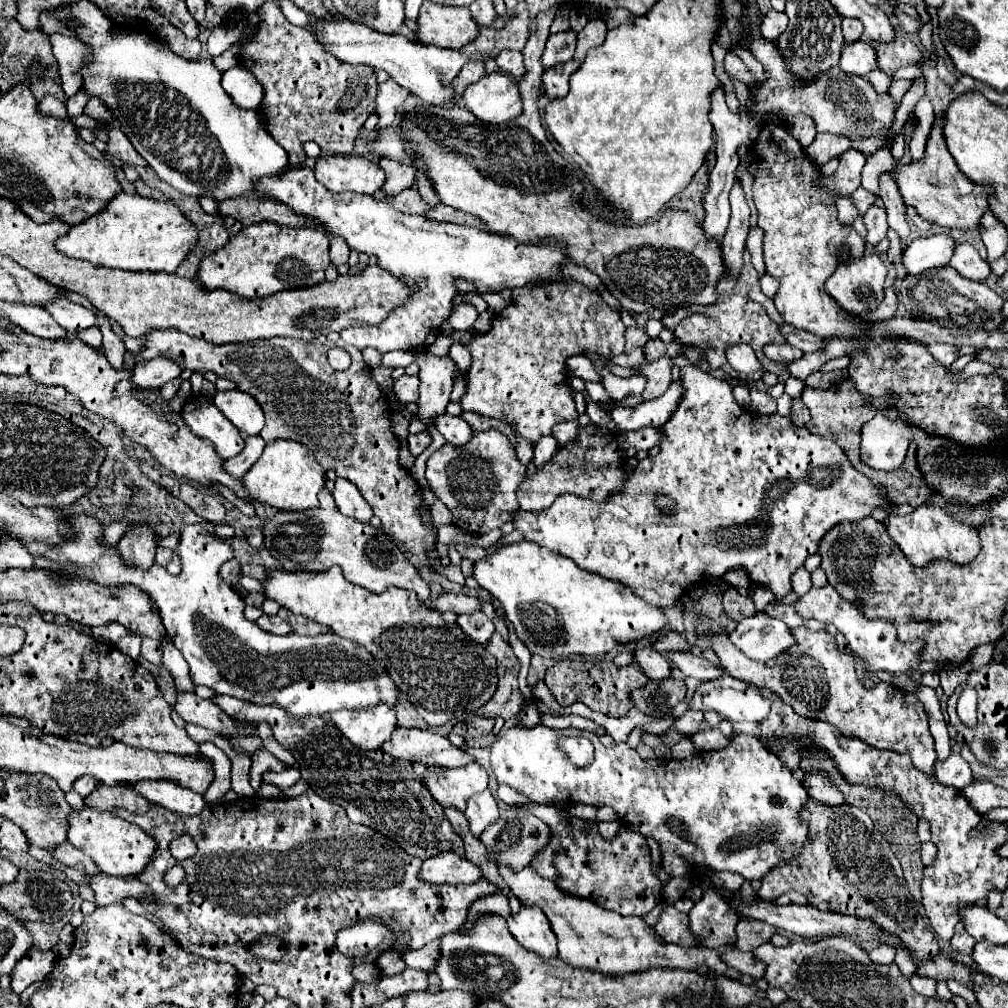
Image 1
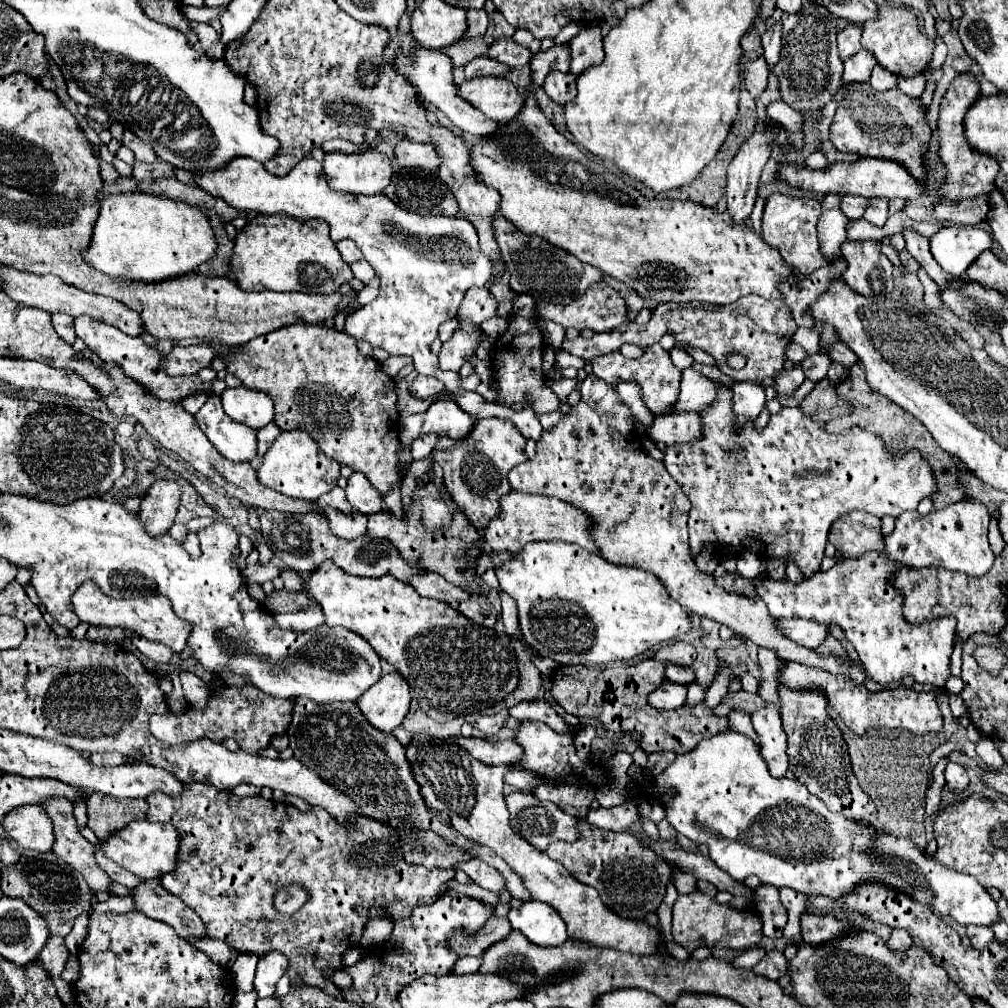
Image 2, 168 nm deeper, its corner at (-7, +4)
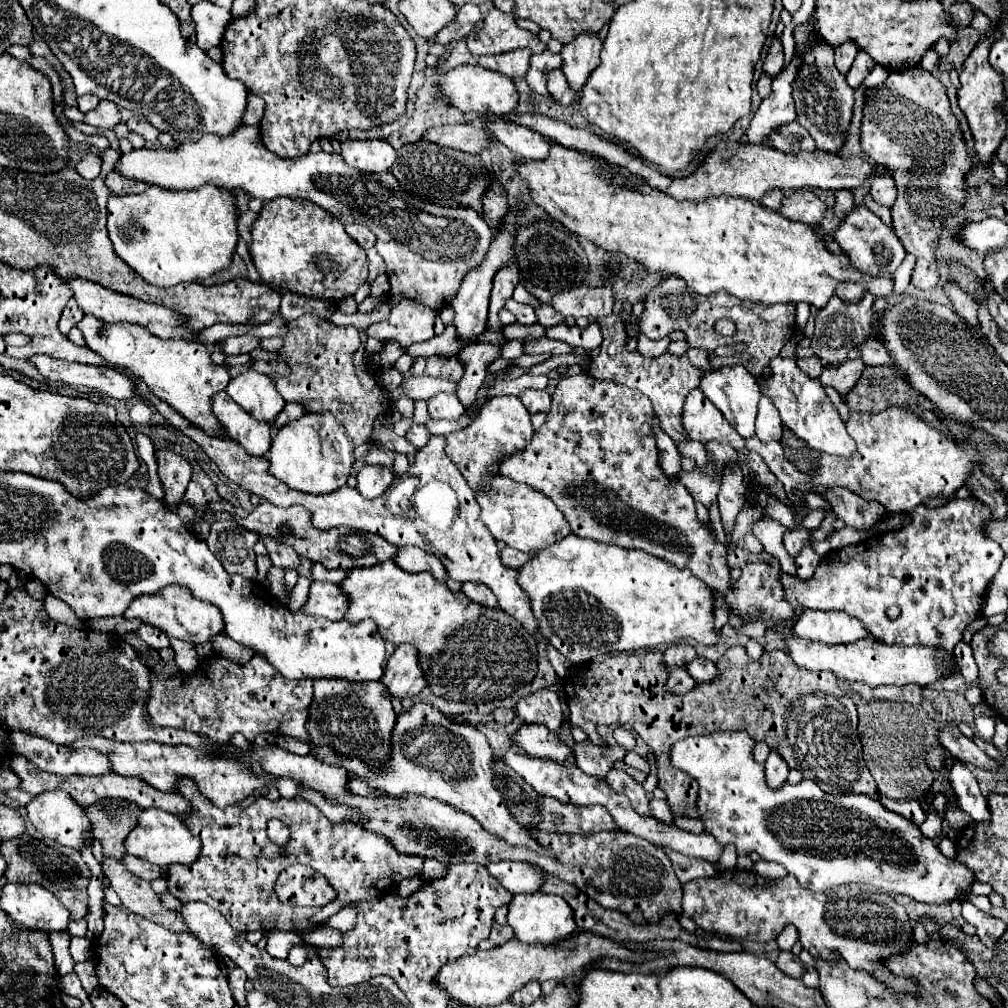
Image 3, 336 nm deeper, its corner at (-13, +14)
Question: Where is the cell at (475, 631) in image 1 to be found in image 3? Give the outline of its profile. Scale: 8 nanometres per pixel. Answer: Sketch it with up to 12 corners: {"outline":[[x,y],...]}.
{"outline":[[462,585],[468,599],[484,607],[498,607],[496,597],[486,585]]}

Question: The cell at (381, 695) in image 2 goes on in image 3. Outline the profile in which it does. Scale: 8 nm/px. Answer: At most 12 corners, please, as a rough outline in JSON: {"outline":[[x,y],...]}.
{"outline":[[396,647],[380,681],[396,699],[418,695],[426,679],[416,647]]}

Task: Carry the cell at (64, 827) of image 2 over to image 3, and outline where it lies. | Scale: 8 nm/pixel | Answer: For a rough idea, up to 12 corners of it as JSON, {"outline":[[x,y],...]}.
{"outline":[[102,857],[104,877],[122,905],[176,933],[178,913],[160,905],[150,883]]}

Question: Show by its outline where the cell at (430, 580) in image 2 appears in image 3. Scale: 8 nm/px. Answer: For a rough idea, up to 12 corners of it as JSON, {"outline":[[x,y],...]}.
{"outline":[[418,547],[398,549],[396,565],[408,573],[428,571],[448,581],[438,557]]}

